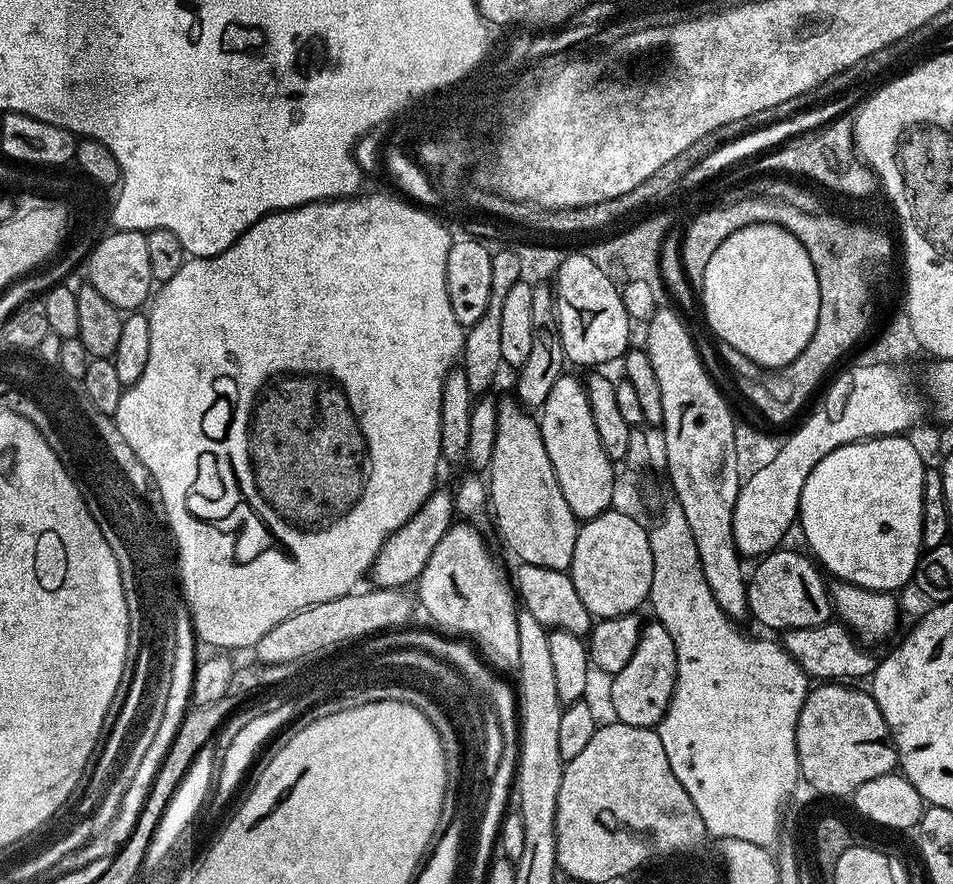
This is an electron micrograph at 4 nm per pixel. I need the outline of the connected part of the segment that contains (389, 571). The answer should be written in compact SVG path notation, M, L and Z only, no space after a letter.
M443 486L437 487L429 500L416 511L415 516L384 545L372 564L371 583L377 588L407 589L415 585L422 570L426 570L426 562L430 562L430 554L434 554L434 546L442 542L442 534L446 534L446 530L452 527L456 515L455 495L449 489L447 492Z

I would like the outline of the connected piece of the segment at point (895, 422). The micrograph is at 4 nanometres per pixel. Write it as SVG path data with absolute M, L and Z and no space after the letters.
M857 362L852 366L853 368L848 368L845 372L835 373L836 381L829 386L824 401L805 418L804 425L797 432L792 432L788 438L786 437L775 459L762 467L758 474L741 483L732 519L736 551L741 557L763 558L783 545L780 543L783 542L784 535L794 528L800 514L802 486L806 486L806 478L810 478L810 470L814 470L814 466L818 466L818 462L822 462L826 454L847 444L857 444L859 440L875 440L878 436L907 434L921 423L920 415L926 412L926 406L918 393L917 381L916 384L912 381L911 374L904 369L906 367L899 363L864 365Z

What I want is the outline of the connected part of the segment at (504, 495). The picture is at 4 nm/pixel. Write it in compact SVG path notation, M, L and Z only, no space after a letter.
M515 398L501 399L498 403L498 434L494 438L494 454L486 469L490 516L496 519L496 528L504 544L521 564L546 566L546 570L568 572L574 558L574 542L578 521L562 498L562 486L554 474L550 454L546 454L546 442L542 442L540 421L531 411L525 410Z

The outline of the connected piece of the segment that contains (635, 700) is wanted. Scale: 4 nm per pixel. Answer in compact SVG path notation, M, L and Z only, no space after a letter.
M658 622L645 623L640 630L638 646L634 646L634 654L618 674L611 677L612 712L617 721L626 726L642 726L656 728L660 719L672 701L676 685L676 651L674 638L666 634L666 626Z

